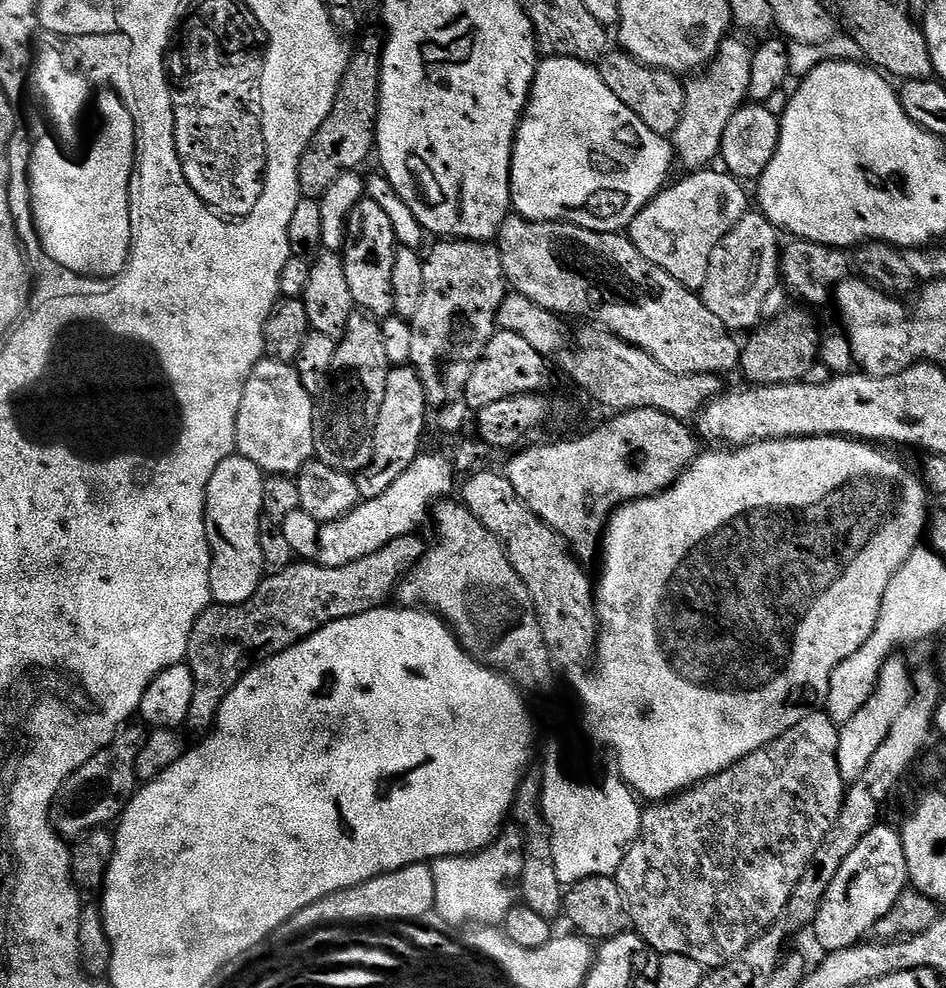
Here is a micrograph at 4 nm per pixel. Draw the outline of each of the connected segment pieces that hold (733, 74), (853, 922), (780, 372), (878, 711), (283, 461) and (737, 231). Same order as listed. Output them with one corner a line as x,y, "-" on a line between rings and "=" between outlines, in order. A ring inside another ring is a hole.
729,34
724,37
720,44
720,49
716,55
708,61
703,70
697,71
695,74
687,77
684,84
684,109
682,110
682,118
678,122
676,131
670,137
670,143
675,159
684,170
704,170
709,167
708,164
713,159
719,157
720,147
724,141
724,131
728,123
735,118
736,113
745,107
748,100
748,91
750,90
750,62
752,61
753,45
748,45
743,40
743,35
735,36
=
878,826
854,846
850,858
842,862
842,870
838,870
834,882
830,882
830,890
826,890
826,898
822,898
822,906
816,915
814,933
816,940
824,947
825,953
837,952
843,948
849,948
861,943
871,933
872,927
876,925
886,914
890,914
890,906
898,902
898,898
909,887
908,871
906,870
906,854
902,850
900,833
895,827
884,828
=
788,308
785,312
778,313
773,320
765,319
747,337
749,340
743,341
738,368
741,373
744,371
744,376
748,379
745,381
749,385
795,384
803,381
806,370
817,363
822,332
816,329
815,318
810,313
803,312
808,310
800,308
=
900,654
888,657
881,666
881,672
877,676
876,687
869,696
869,700
848,722
839,725
840,737
838,738
838,770
846,782
856,780
866,770
870,758
878,746
890,734
890,726
898,719
898,714
906,707
906,702
912,700
912,672
906,661
=
265,358
248,375
236,419
236,452
265,474
295,477
315,457
314,414
316,400
302,386
291,363
=
752,210
710,254
702,295
714,318
719,318
733,333
747,333
761,323
760,311
780,276
782,240
779,238
777,228
759,211

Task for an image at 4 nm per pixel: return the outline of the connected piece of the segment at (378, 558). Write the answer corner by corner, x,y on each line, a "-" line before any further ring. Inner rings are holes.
409,534
382,546
374,554
366,558
358,558
356,562
346,562
346,566
328,568
319,562
293,562
289,568
280,572
272,572
261,580
258,590
246,602
241,604
213,603
194,622
192,633
188,639
186,663
194,674
194,698
190,701
190,714
186,721
187,727
204,734
215,725
216,715
230,690
249,672
254,665
262,660
275,656
277,652
285,652
307,636
312,636
322,626
335,620
357,616
369,612
371,608
379,608
384,600
394,591
400,577
416,567
416,563
424,557
426,540
420,534

